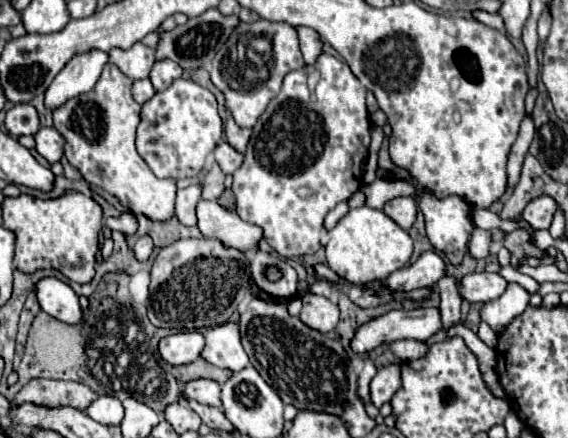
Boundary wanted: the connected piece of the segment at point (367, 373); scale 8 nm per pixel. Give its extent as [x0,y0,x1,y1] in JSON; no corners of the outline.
[357,357,377,403]

